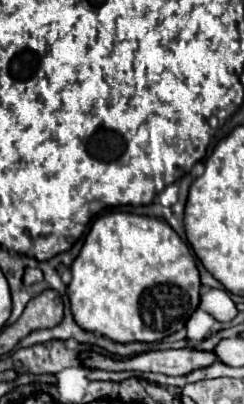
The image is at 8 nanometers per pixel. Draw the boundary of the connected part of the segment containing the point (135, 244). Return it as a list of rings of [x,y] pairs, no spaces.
[[[108,212],[94,220],[84,248],[72,264],[68,298],[76,324],[88,332],[100,332],[118,344],[158,342],[184,328],[196,312],[200,304],[200,272],[188,246],[166,222],[128,212]]]

